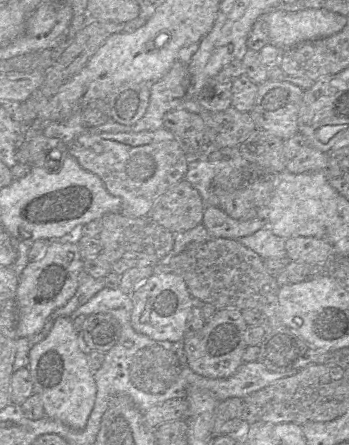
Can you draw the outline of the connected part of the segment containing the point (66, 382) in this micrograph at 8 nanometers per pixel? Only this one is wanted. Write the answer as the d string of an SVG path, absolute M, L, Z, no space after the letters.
M68 316L57 318L49 334L31 347L28 360L34 392L40 396L46 416L73 429L83 429L94 407L97 386L88 355L79 348L73 319Z

